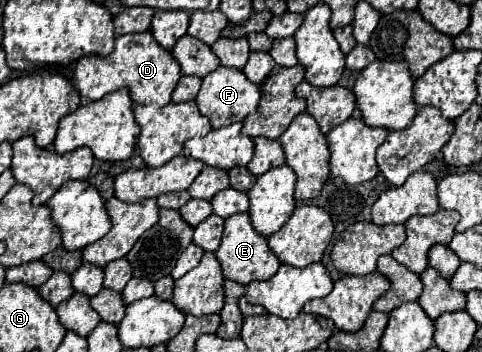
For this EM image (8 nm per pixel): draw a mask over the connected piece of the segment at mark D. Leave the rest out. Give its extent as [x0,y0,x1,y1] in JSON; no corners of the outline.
[72,31,182,105]

